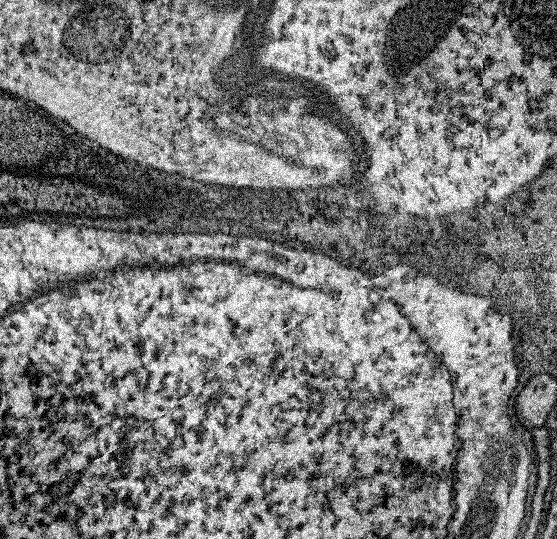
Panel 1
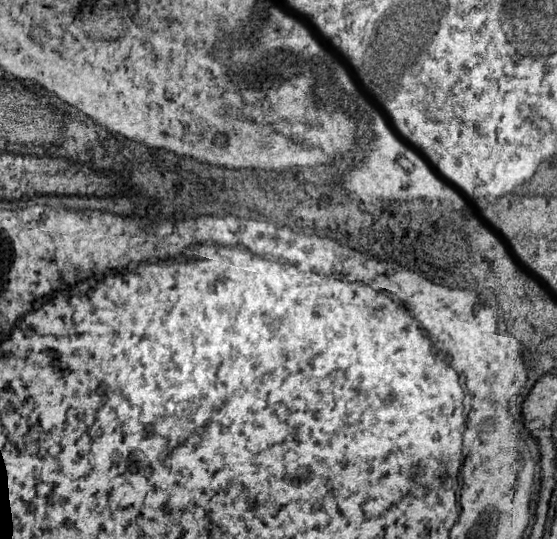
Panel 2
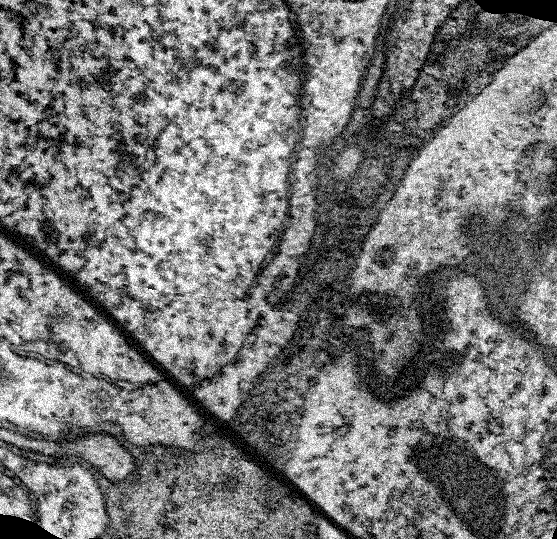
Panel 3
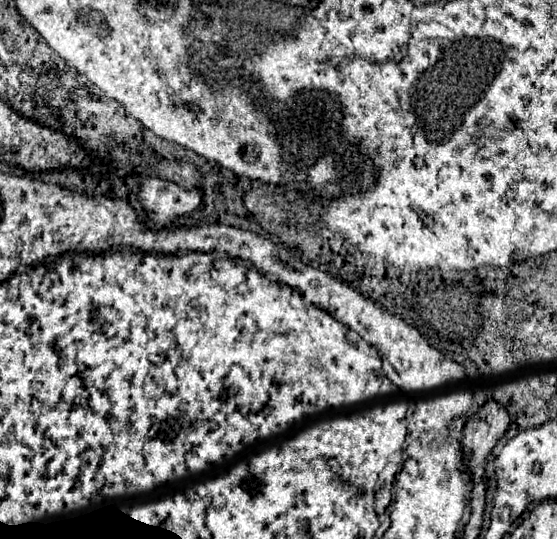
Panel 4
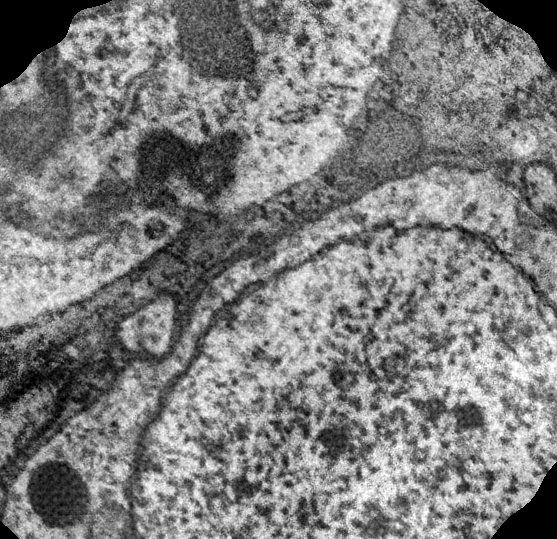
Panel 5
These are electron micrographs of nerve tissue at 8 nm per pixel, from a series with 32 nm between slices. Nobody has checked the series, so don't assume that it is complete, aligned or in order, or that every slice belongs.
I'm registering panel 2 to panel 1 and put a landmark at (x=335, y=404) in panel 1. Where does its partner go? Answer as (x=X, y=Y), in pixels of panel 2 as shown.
(x=343, y=406)

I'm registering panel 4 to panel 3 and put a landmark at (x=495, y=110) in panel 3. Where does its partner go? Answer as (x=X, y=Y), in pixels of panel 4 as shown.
(x=102, y=55)

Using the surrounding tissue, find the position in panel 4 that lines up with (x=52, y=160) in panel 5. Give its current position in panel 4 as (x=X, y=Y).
(x=250, y=25)

